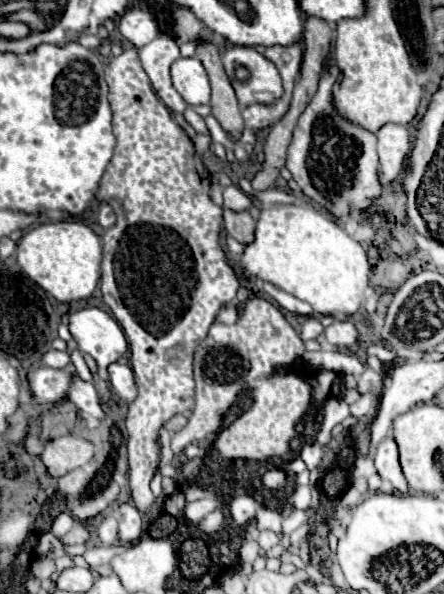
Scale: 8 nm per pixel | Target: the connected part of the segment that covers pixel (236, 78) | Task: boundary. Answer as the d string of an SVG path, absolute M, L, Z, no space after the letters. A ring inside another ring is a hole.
M229 47L221 55L221 61L241 107L255 103L257 93L281 97L283 87L277 69L253 47Z

